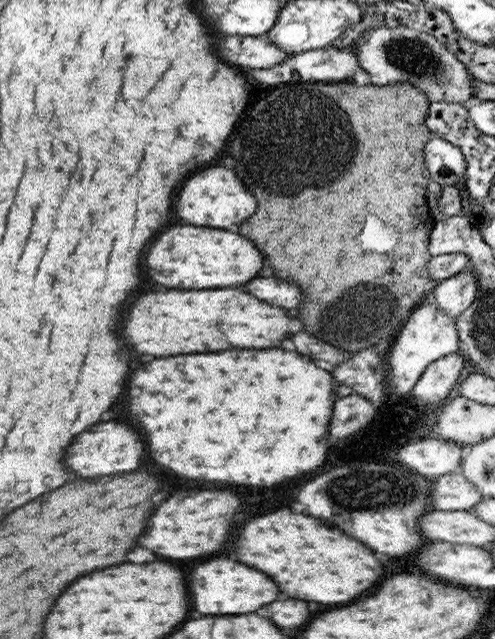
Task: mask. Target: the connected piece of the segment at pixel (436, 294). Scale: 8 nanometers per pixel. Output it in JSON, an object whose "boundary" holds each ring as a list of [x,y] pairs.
{"boundary":[[[462,270],[458,275],[440,282],[432,290],[432,300],[437,306],[456,320],[459,313],[471,307],[477,294],[476,277]]]}

